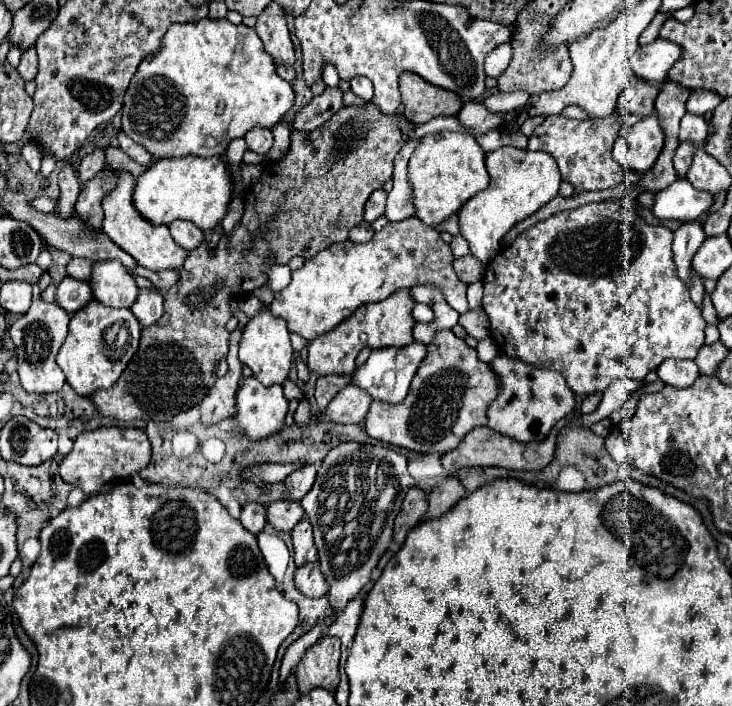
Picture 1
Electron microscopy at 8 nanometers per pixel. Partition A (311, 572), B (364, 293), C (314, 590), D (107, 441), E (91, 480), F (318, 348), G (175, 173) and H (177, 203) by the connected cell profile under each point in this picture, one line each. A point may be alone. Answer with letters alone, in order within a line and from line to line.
A C
B
D E
F
G H

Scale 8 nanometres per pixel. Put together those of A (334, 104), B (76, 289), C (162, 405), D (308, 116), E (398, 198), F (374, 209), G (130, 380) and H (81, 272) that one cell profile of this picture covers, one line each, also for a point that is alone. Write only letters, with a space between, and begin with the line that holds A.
A D
B
C G
E
F
H

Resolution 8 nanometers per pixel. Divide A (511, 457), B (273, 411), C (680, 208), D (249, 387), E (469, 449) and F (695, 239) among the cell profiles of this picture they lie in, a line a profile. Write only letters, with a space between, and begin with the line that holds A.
A E
B D
C
F

